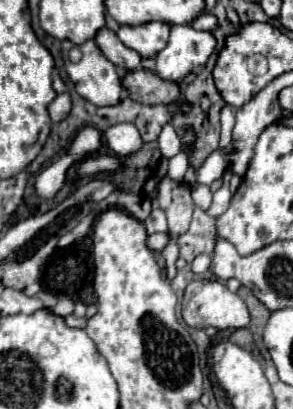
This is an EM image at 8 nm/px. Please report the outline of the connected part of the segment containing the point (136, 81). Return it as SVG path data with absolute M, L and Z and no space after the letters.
M128 70L122 78L122 88L140 104L170 104L180 96L178 84L162 80L150 70Z

